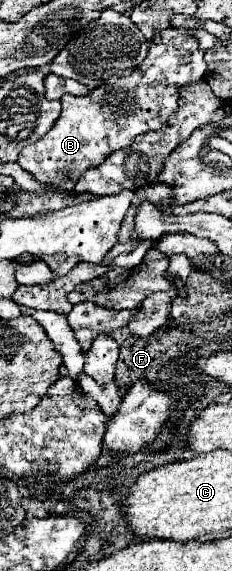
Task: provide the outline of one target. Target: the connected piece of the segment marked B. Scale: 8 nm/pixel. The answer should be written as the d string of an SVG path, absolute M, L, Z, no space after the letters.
M168 27L160 33L158 41L154 45L150 45L148 57L138 67L138 71L134 71L130 77L122 77L114 85L102 85L84 97L64 95L60 99L62 101L60 119L40 141L24 147L24 151L18 157L18 163L24 171L34 175L36 181L54 185L62 191L74 191L76 181L80 179L80 175L86 169L98 167L114 151L130 147L130 143L134 141L136 135L142 135L142 133L148 133L154 129L162 129L166 119L178 109L178 89L190 81L200 81L204 77L204 73L206 73L204 51L198 49L198 39L194 39L194 35L190 35L190 31Z

